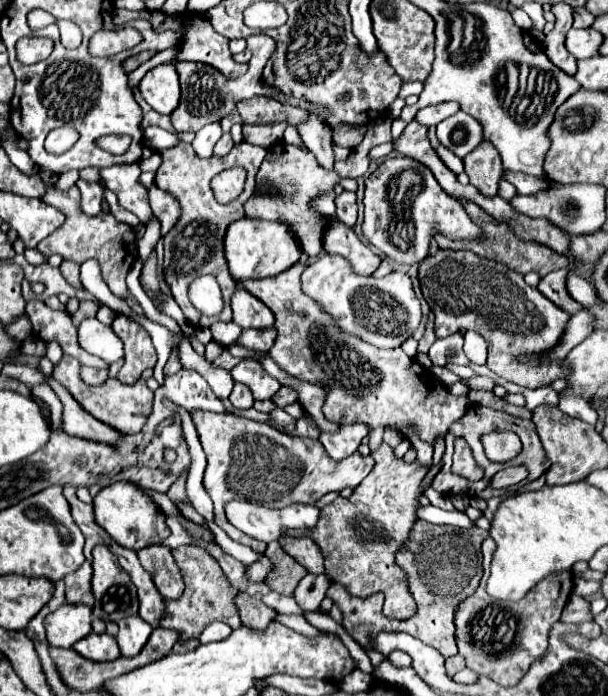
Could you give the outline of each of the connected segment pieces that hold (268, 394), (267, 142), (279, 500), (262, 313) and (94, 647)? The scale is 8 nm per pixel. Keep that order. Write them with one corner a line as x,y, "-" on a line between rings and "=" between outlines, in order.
242,360
232,370
232,378
246,384
256,400
270,400
278,392
278,380
270,378
256,360
=
280,122
280,124
258,124
258,126
250,126
244,124
244,140
258,144
262,148
270,148
276,142
280,142
284,138
284,130
288,124
=
190,410
190,416
196,424
202,448
206,452
206,472
204,486
214,502
214,522
236,542
252,548
258,554
264,554
266,542
260,542
230,524
226,518
224,506
232,500
262,504
266,508
284,508
296,502
314,504
328,492
340,492
348,486
358,486
374,468
372,456
362,456
360,452
350,454
344,460
332,460
320,440
296,438
286,432
240,418
228,412
208,412
208,410
=
238,286
232,298
232,320
242,328
272,328
274,316
270,308
=
88,634
86,638
78,640
72,646
82,658
88,658
92,662
112,662
120,656
116,638
104,634

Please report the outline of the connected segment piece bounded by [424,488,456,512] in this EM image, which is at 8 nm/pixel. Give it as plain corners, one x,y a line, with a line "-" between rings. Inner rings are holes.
426,488
426,490
424,490
424,496
426,496
426,498
430,500
430,504
436,506
436,508
442,508
442,510
448,510
448,512
456,510
454,504
450,502
450,498
444,496
444,494
440,494
440,492
436,492
434,488

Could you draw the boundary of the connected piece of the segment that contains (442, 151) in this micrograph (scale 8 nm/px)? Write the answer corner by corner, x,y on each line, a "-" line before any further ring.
430,126
428,128
428,138
430,138
430,144
432,144
432,148
436,150
436,154
440,156
440,160
454,172
454,174
460,174
460,172
464,172
464,164
462,164
462,158
458,158
454,152
450,152
448,148
444,148
440,142
438,142
438,138
436,138
436,128
434,126

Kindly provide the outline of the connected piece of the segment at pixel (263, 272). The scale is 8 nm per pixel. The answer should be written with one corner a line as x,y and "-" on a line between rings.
240,218
232,222
224,236
224,254
228,262
228,270
236,282
248,278
268,278
278,276
290,266
294,266
302,254
294,232
282,222
266,222
266,220
250,220

